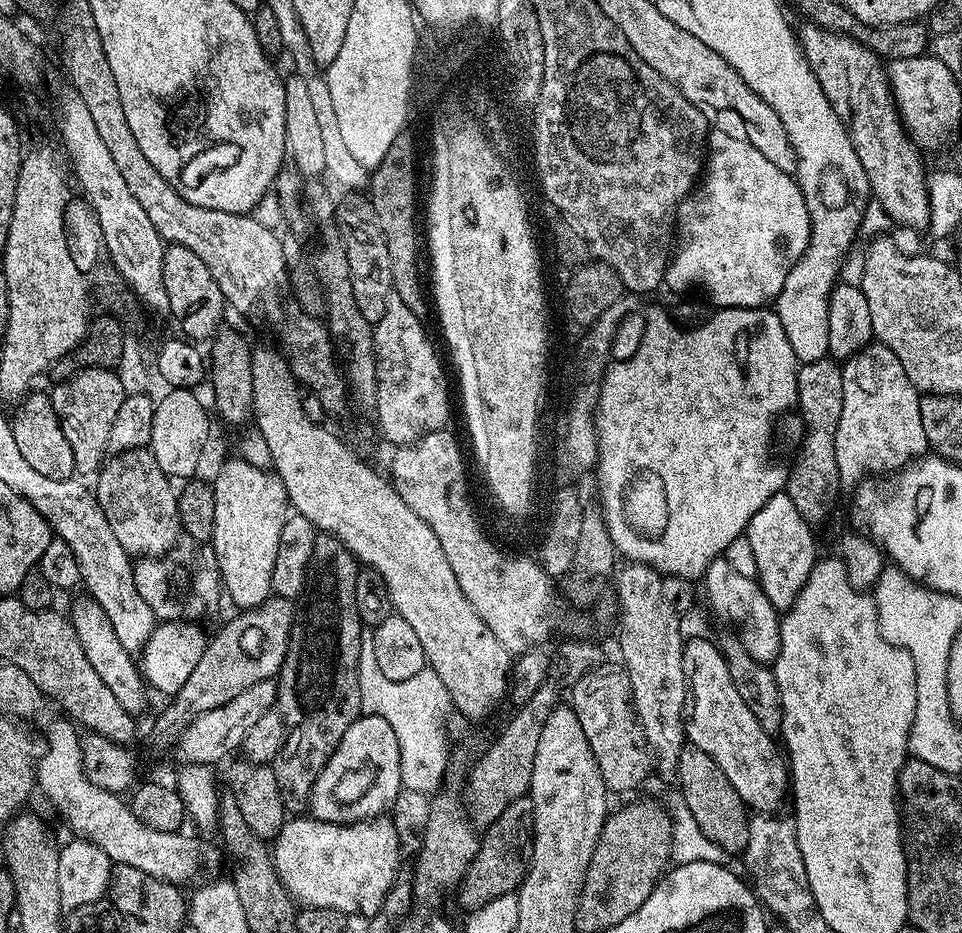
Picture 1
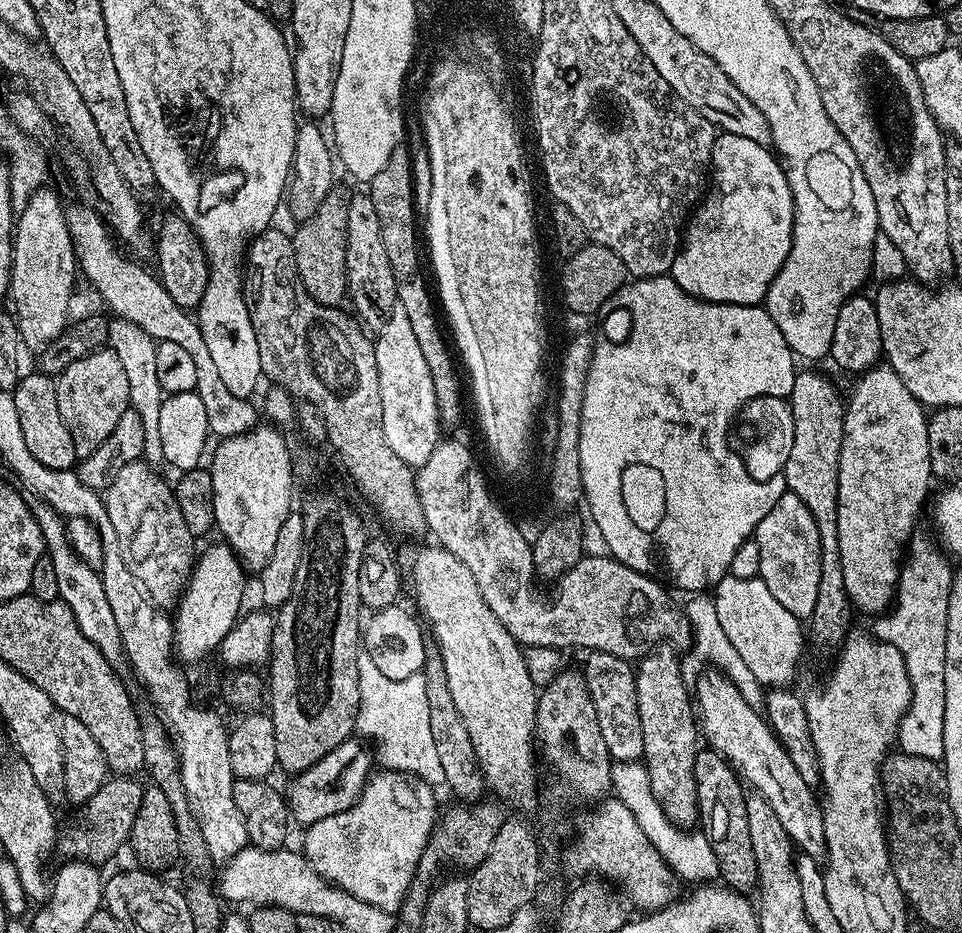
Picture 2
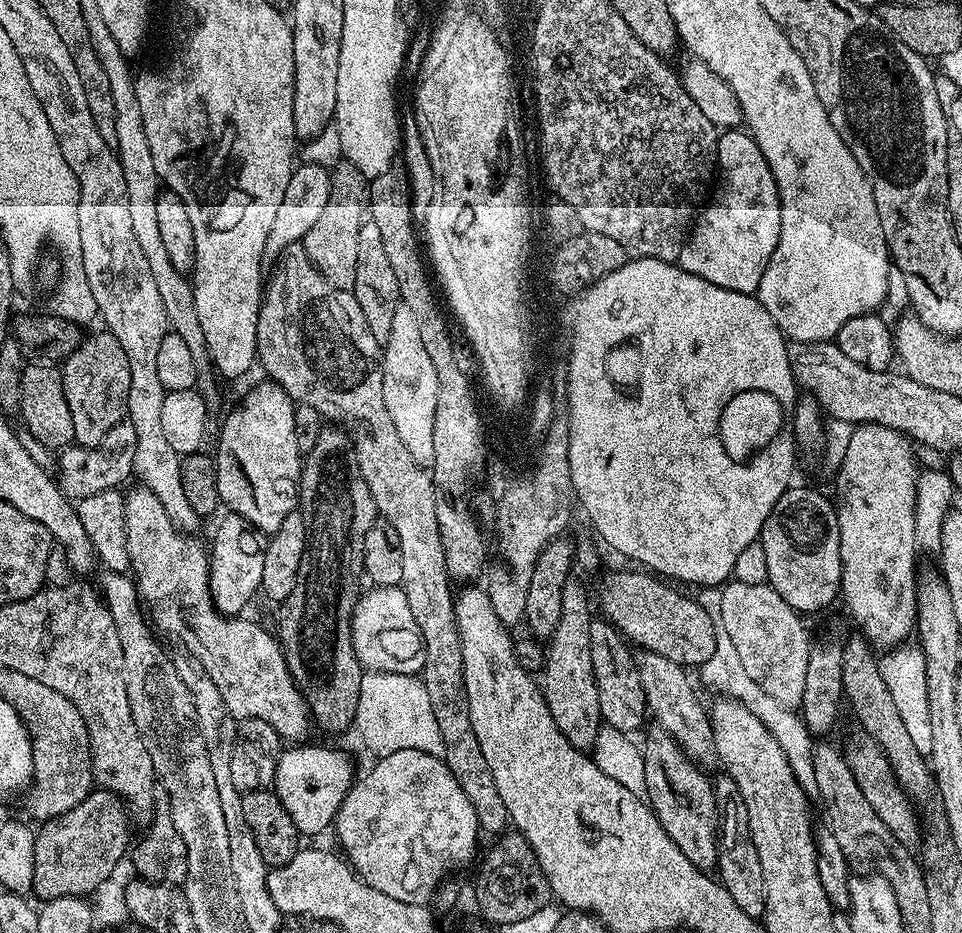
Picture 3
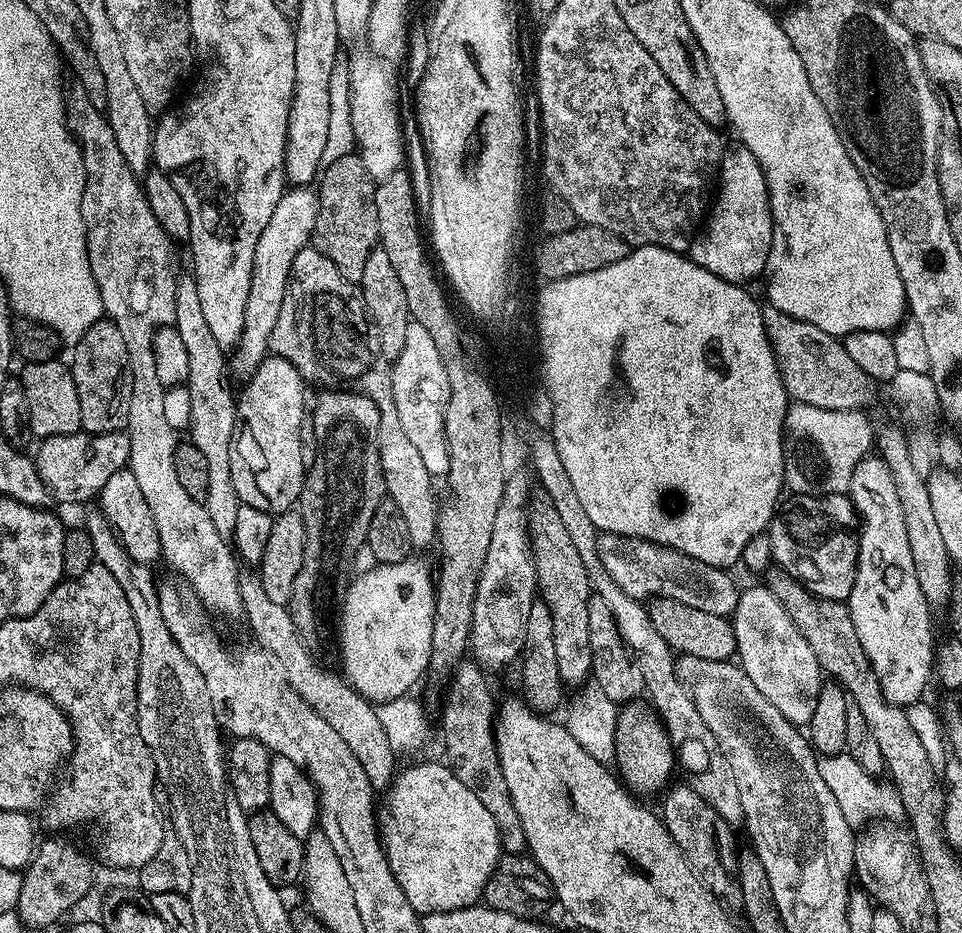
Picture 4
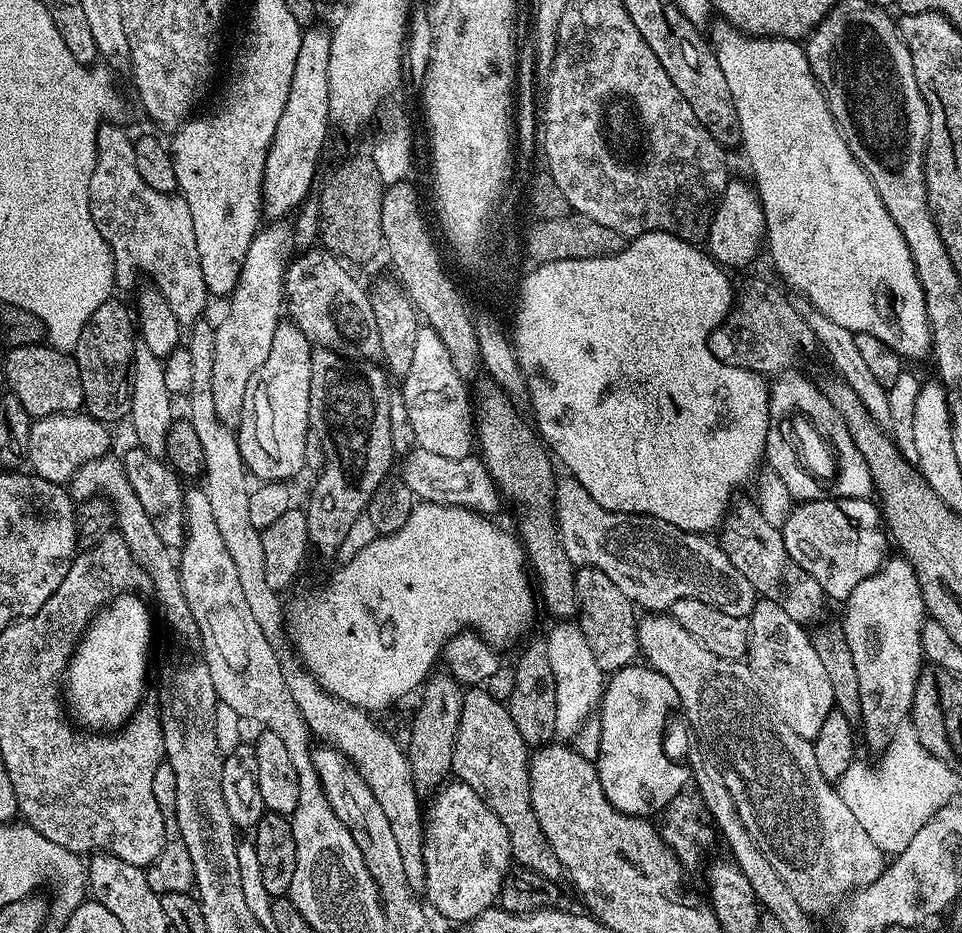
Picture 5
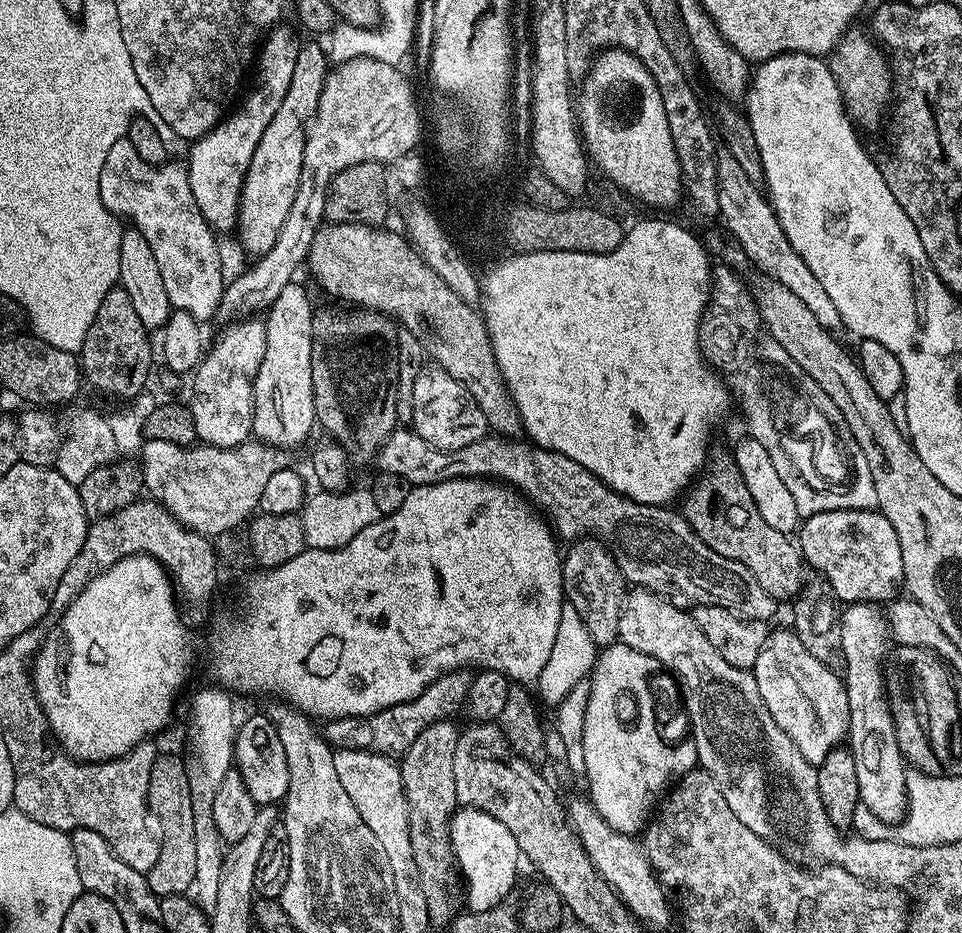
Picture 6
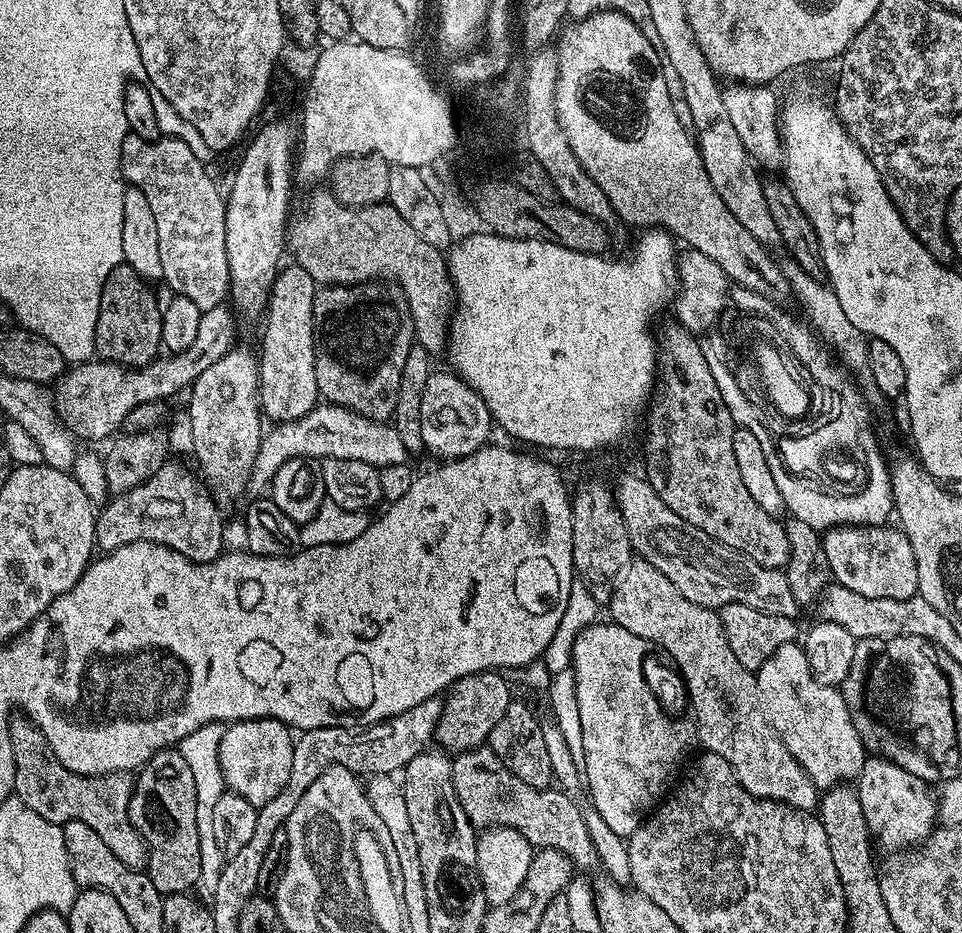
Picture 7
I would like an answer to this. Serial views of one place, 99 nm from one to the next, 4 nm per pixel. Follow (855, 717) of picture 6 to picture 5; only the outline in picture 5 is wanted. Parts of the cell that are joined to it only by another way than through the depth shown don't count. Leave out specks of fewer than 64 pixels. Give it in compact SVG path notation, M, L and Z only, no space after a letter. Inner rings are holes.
M896 554L885 559L884 565L873 576L858 582L858 586L854 586L848 599L843 601L842 608L844 608L842 623L846 642L850 646L850 654L854 654L854 670L858 670L858 694L862 698L860 724L862 729L864 728L862 740L872 748L883 750L892 740L892 734L909 719L916 683L926 660L920 645L920 631L926 619L922 586L918 586L918 578L910 562Z

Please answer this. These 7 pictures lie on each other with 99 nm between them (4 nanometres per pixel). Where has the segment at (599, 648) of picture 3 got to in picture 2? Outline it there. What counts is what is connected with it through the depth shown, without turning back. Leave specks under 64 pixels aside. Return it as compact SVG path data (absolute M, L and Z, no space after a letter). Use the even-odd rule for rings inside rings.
M605 652L587 653L588 661L582 665L584 681L590 690L594 710L598 714L598 726L602 726L602 738L613 761L639 761L644 754L642 746L642 722L638 718L636 697L636 673L629 661L621 656Z

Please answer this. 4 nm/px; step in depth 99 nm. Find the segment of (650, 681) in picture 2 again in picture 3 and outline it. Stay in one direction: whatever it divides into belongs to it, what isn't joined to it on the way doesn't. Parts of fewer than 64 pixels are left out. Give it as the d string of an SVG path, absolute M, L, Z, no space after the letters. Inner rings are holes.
M652 726L649 730L648 737L644 742L642 741L642 749L645 760L645 794L648 807L658 818L658 822L662 822L662 830L670 834L674 846L678 846L678 850L682 850L682 854L686 854L686 858L690 858L694 866L705 870L715 869L718 847L718 805L713 781L707 780L704 777L707 775L680 749L676 739L658 726Z

